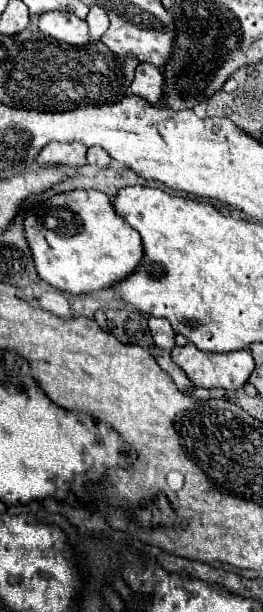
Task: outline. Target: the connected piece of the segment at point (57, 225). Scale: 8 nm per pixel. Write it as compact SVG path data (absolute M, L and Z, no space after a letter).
M73 190L73 192L57 194L41 204L39 220L33 220L33 212L35 208L25 218L27 242L31 244L31 252L39 276L57 290L69 294L91 294L103 288L111 288L117 282L131 276L131 272L135 272L135 268L143 260L143 242L139 232L131 228L125 222L125 218L115 212L111 198L99 190Z

